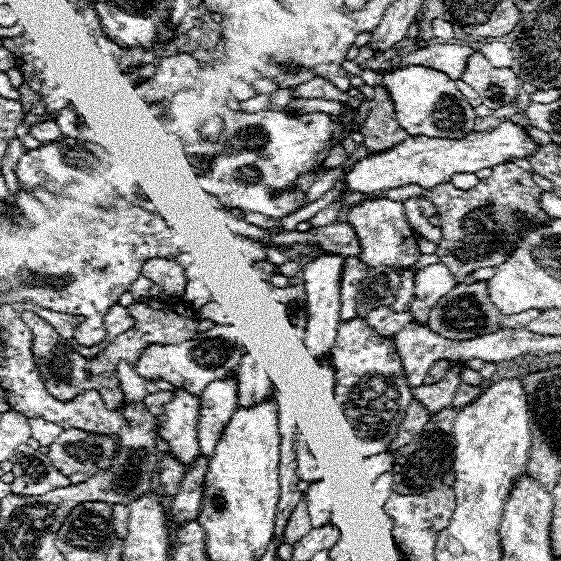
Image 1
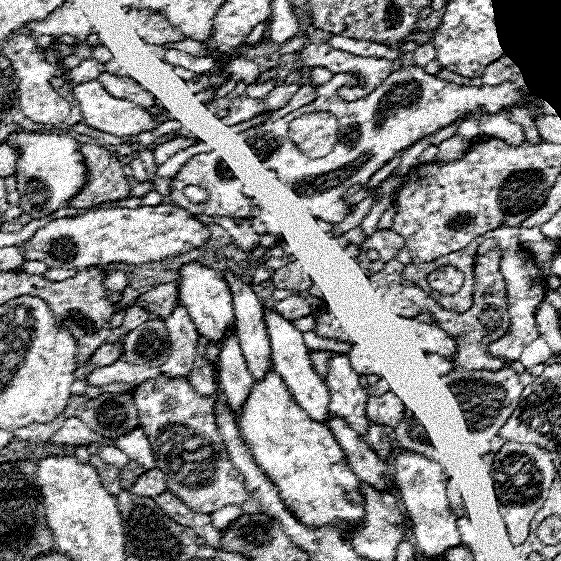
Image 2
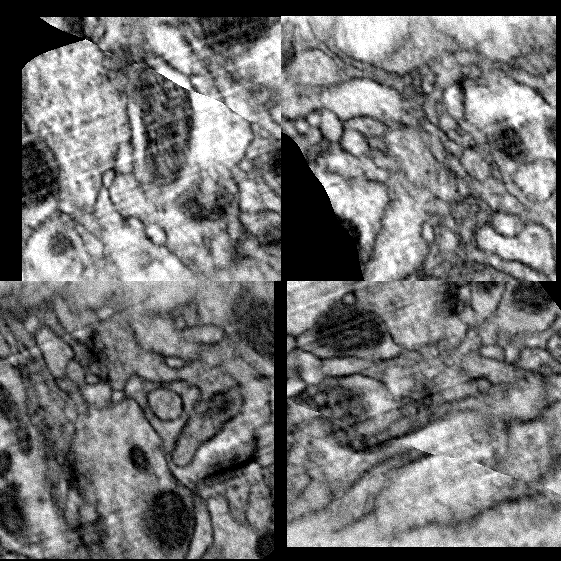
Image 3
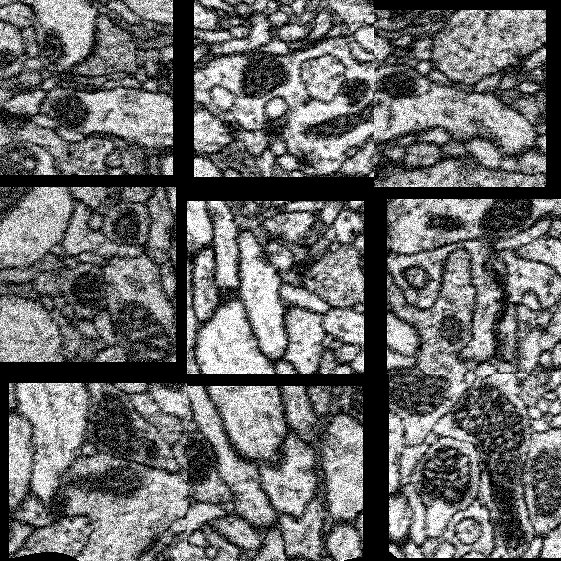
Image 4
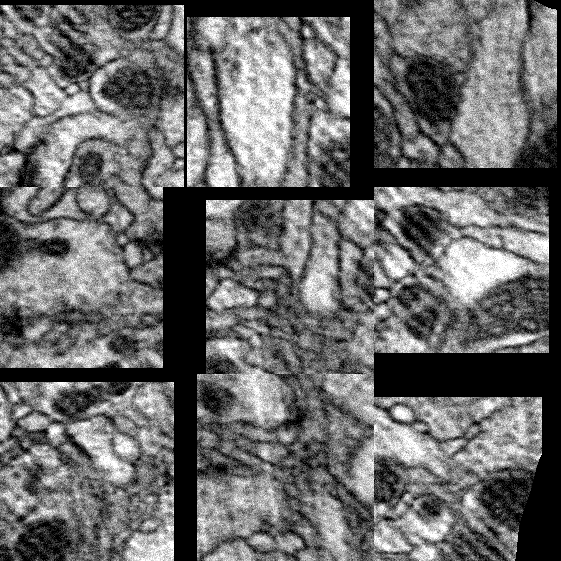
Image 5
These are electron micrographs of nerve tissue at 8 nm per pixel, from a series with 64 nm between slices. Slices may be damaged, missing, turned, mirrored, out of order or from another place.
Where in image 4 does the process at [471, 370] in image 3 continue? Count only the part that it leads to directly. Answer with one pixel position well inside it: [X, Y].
[235, 530]

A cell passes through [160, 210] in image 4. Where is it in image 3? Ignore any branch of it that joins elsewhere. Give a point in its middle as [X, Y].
[296, 477]

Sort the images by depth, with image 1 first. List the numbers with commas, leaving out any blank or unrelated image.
1, 5, 3, 2, 4

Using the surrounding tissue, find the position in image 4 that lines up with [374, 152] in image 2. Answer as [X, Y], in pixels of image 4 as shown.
[373, 113]

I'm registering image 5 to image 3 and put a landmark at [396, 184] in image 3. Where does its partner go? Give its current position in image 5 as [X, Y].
[233, 523]

